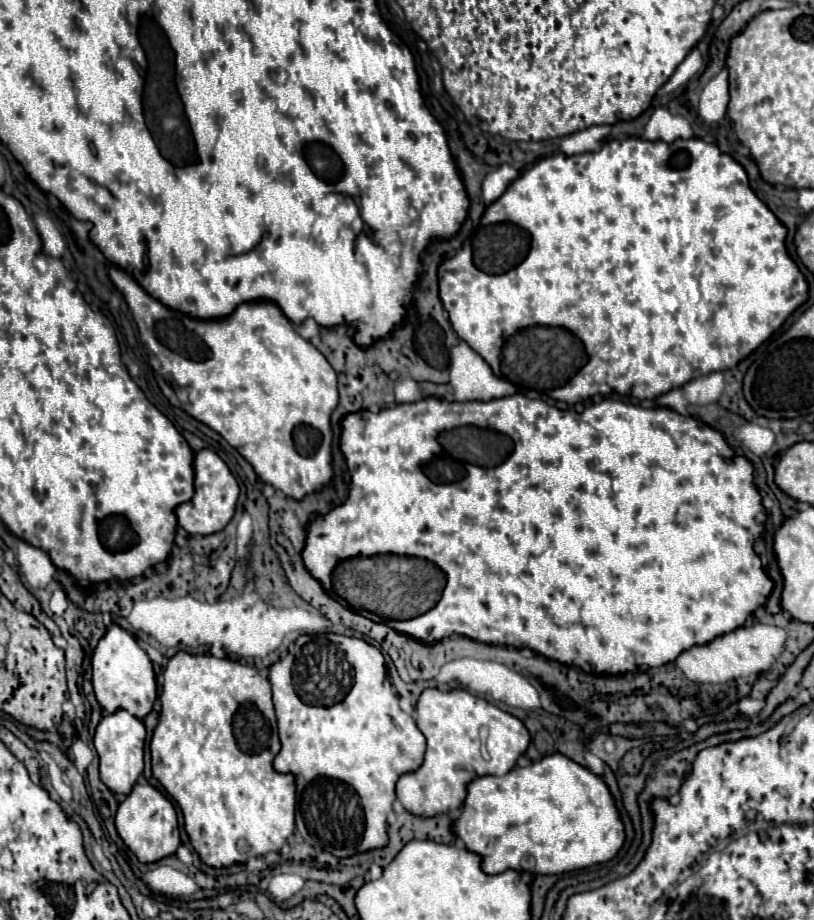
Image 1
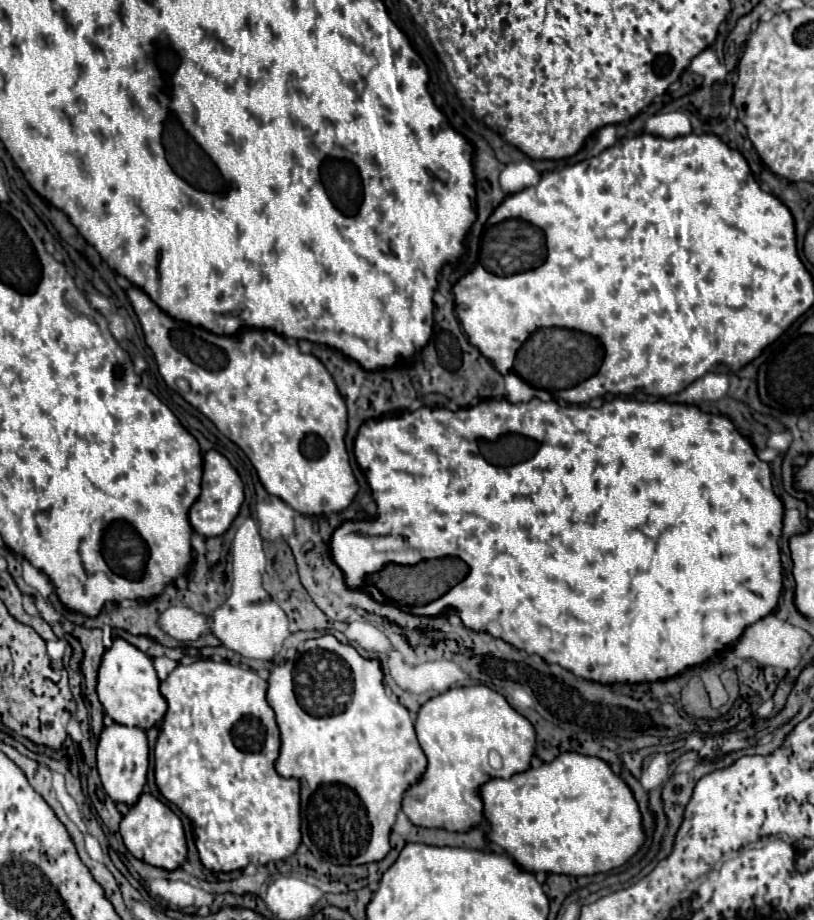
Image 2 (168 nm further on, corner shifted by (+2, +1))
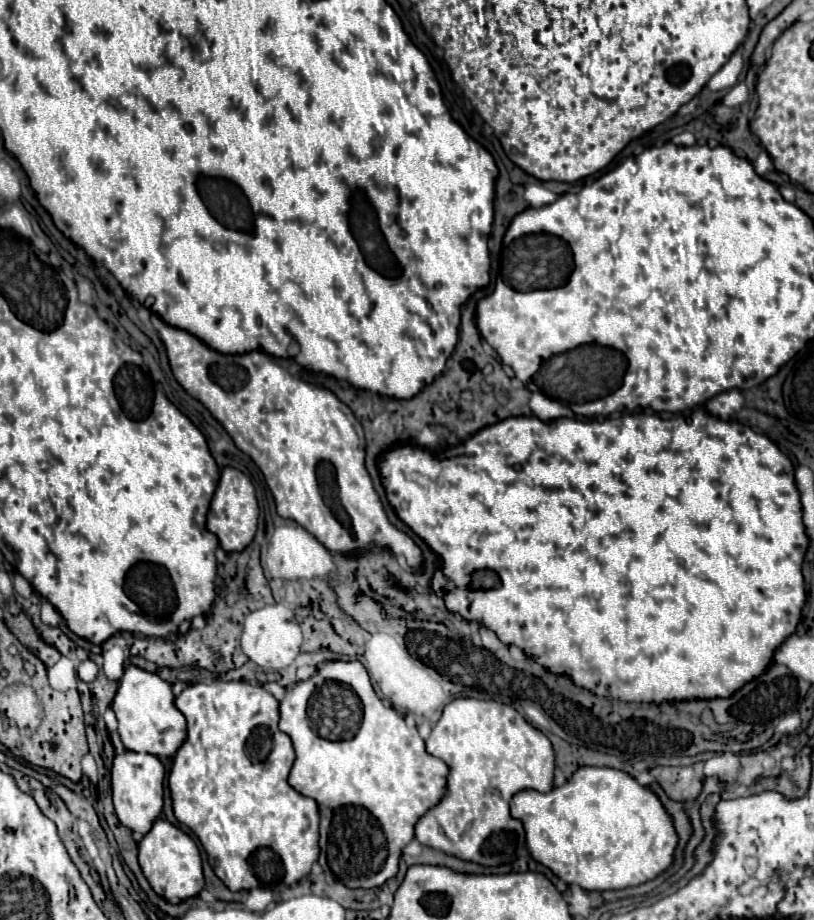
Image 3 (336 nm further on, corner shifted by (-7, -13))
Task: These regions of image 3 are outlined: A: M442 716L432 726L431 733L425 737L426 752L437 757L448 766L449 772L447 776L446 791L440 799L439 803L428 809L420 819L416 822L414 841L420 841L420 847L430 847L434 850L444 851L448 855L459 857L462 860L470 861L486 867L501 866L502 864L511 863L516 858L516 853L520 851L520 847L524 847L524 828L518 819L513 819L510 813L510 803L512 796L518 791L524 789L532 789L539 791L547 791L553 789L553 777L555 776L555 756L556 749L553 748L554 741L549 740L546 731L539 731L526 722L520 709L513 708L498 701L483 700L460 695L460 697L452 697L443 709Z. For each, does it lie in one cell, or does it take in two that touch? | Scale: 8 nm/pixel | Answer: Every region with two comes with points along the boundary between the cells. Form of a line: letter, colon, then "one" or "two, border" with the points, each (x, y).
A: one

